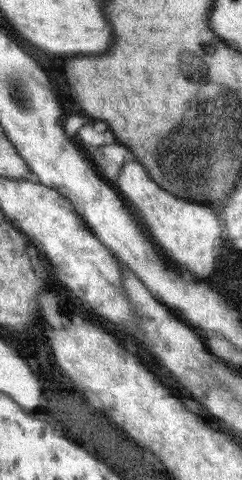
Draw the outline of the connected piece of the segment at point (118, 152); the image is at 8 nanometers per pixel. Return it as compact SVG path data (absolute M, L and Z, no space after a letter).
M112 142L108 145L94 148L92 159L94 159L94 163L98 164L98 169L102 175L105 175L108 179L115 180L118 179L122 166L125 163L134 161L134 155L125 145Z

